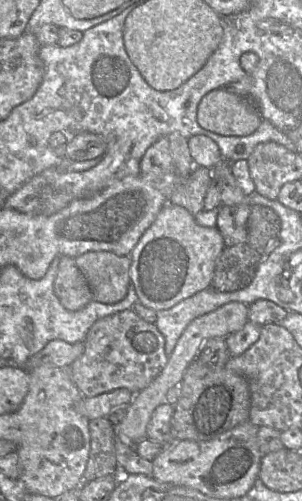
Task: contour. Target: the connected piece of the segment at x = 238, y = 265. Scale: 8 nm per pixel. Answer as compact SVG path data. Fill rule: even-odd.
M247 243L225 246L214 269L209 288L215 292L234 292L253 280L263 256Z

